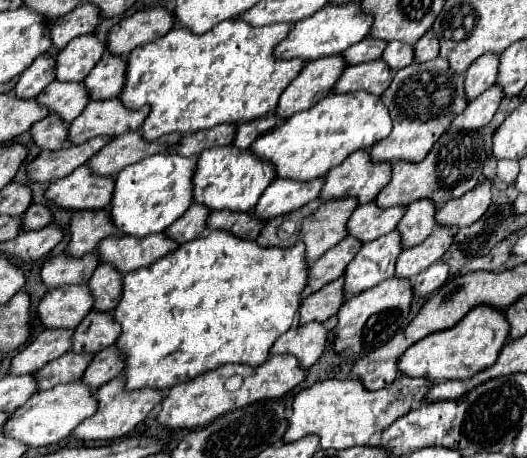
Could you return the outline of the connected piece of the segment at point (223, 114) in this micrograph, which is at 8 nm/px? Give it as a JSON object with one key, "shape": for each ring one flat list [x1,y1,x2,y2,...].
{"shape":[[230,18,214,26,204,34,192,34,188,28,172,28,166,36,152,40,132,54,128,54,128,70,126,70,126,84,120,94,120,100,128,108,140,108,144,104,152,106,148,114,142,136,146,140,156,140,170,132,196,132,206,130,218,124,242,124,262,116,268,116,276,110,280,94,288,88,288,84,300,74,306,60,292,58,282,60,274,56,274,48,282,42,288,32,292,30,292,22,288,24,270,24,270,26,250,26,242,18]]}

